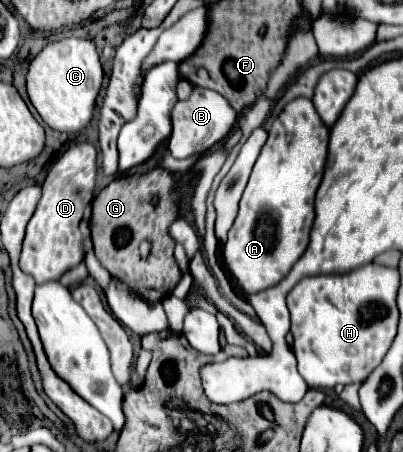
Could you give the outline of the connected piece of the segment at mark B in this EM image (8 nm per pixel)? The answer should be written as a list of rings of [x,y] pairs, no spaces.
[[[193,88],[187,100],[179,100],[175,104],[171,118],[173,118],[173,132],[167,142],[167,148],[173,154],[173,158],[183,160],[195,154],[203,154],[211,146],[221,142],[235,124],[235,110],[221,94],[213,90],[205,90],[205,88]]]

